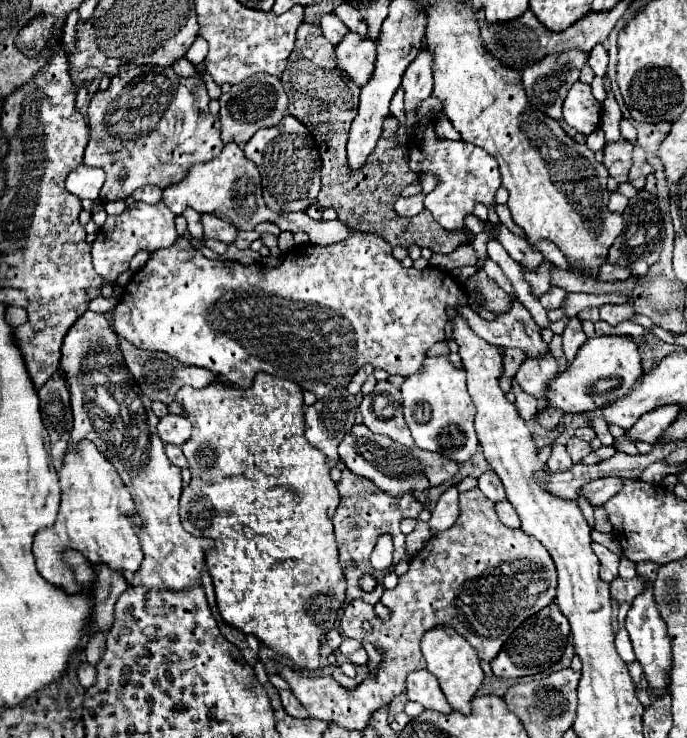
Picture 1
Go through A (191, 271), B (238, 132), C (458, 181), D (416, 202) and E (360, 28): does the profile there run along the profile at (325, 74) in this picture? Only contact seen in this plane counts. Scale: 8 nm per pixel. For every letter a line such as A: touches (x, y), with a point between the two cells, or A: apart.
A: touches (375, 233)
B: touches (285, 93)
C: touches (441, 225)
D: touches (404, 217)
E: apart

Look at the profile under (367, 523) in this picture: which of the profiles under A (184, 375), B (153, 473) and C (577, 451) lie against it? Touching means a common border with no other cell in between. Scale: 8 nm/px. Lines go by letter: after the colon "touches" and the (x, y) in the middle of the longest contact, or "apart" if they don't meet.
A: apart
B: apart
C: apart

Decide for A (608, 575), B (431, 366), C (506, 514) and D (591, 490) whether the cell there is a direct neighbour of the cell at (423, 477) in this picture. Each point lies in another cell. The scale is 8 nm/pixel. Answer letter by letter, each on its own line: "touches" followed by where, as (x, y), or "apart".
A: apart
B: touches (437, 453)
C: apart
D: apart

